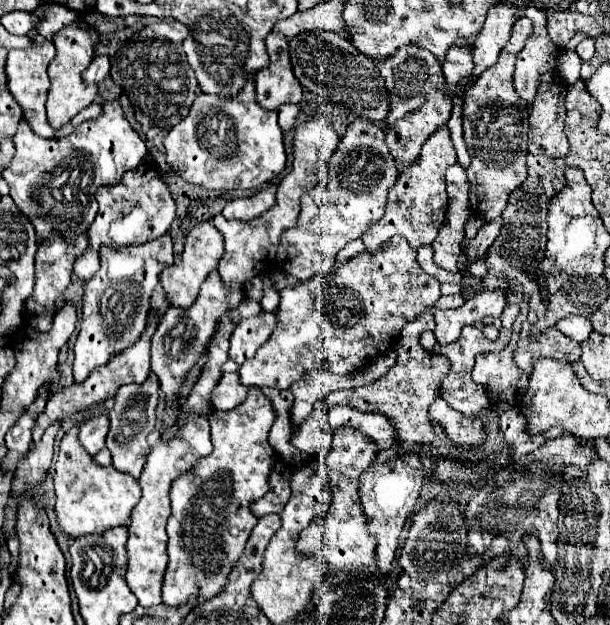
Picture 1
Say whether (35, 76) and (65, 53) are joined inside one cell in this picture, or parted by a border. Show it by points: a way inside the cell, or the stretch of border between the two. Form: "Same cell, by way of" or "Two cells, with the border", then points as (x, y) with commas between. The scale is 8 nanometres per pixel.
Two cells, with the border (52, 41), (55, 46), (55, 56), (50, 64), (48, 64), (47, 69), (51, 86), (45, 107), (48, 122), (54, 128)

